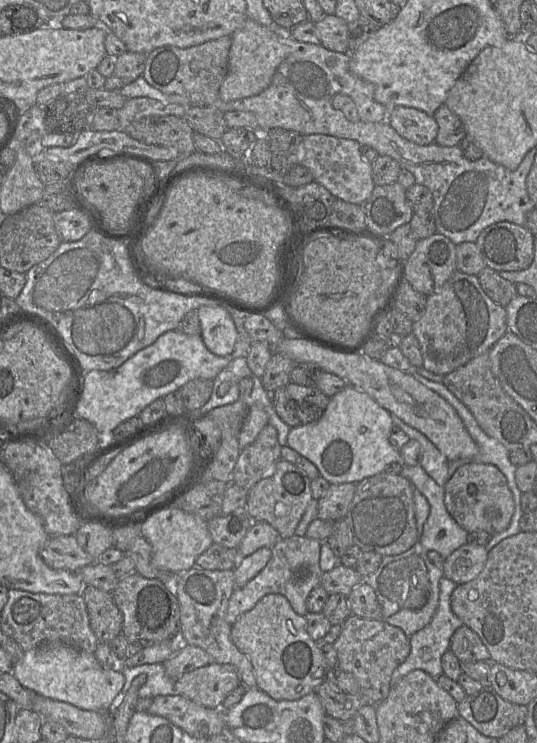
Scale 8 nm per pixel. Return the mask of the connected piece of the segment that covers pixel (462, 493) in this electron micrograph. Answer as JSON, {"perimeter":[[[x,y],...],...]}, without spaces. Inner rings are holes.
{"perimeter":[[[466,463],[458,467],[444,485],[447,512],[467,532],[486,531],[495,535],[510,524],[515,504],[504,474],[492,464]]]}

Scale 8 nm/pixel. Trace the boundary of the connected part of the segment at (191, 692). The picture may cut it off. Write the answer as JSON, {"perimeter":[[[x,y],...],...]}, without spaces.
{"perimeter":[[[211,662],[185,673],[176,681],[176,695],[212,709],[221,709],[222,703],[237,686],[241,685],[235,667]]]}

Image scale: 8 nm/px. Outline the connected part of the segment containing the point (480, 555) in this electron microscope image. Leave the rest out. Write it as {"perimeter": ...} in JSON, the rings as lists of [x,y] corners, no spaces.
{"perimeter":[[[465,543],[444,559],[443,576],[456,584],[466,583],[482,571],[487,555],[488,551],[484,546]]]}

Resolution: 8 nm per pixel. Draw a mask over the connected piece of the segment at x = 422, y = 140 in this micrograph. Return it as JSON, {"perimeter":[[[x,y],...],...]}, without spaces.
{"perimeter":[[[395,106],[389,111],[389,123],[399,135],[419,145],[434,143],[438,134],[435,118],[417,108]]]}

